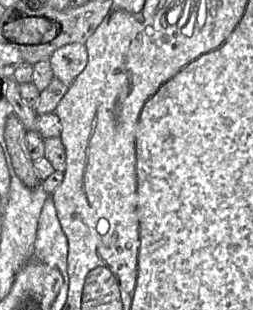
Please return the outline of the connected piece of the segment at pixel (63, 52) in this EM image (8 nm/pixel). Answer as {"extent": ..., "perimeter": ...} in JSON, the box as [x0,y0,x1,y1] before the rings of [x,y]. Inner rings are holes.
{"extent":[49,44,87,86],"perimeter":[[[67,44],[54,51],[49,61],[54,77],[70,86],[87,64],[86,45]]]}

